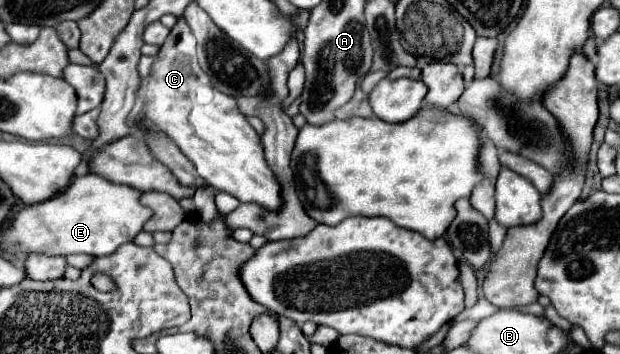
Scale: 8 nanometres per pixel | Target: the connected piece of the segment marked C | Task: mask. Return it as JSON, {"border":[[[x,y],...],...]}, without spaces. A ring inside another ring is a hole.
{"border":[[[185,18],[177,20],[155,58],[159,62],[153,62],[151,76],[143,78],[137,90],[143,116],[179,146],[209,186],[241,202],[257,202],[267,210],[279,210],[281,188],[263,158],[261,138],[239,112],[235,98],[215,90],[197,64],[195,38]]]}

